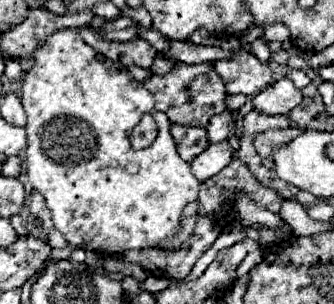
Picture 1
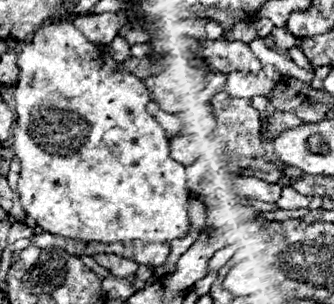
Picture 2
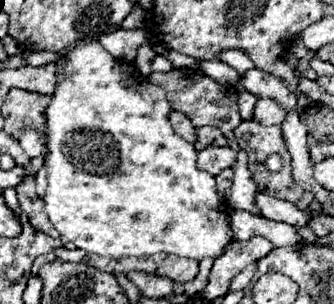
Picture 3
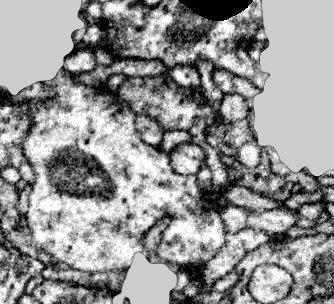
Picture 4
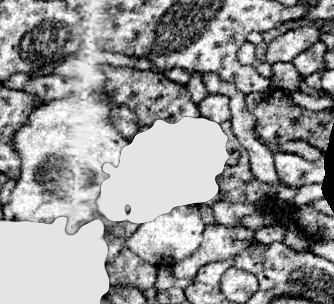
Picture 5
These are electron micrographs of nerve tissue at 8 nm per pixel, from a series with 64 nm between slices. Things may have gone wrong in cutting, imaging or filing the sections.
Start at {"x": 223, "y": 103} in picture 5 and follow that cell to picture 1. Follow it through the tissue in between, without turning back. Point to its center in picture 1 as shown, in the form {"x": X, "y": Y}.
{"x": 280, "y": 99}

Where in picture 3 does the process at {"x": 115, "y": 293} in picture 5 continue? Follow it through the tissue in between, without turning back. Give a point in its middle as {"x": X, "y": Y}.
{"x": 152, "y": 288}

